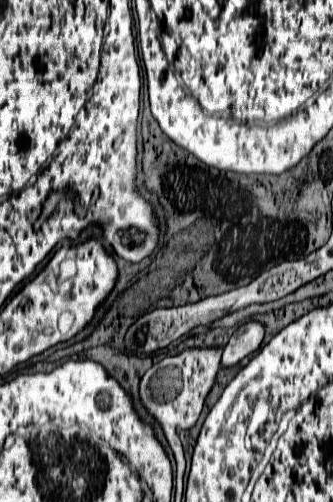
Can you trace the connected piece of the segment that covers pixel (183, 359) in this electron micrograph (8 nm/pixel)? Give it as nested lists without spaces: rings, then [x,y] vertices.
[[[208,347],[208,349],[186,349],[176,357],[164,357],[156,365],[152,365],[144,377],[140,379],[140,401],[150,417],[162,427],[164,437],[168,441],[168,447],[174,453],[176,461],[176,483],[184,477],[184,449],[180,443],[180,431],[190,429],[202,411],[204,399],[214,385],[214,377],[220,369],[220,347]]]

